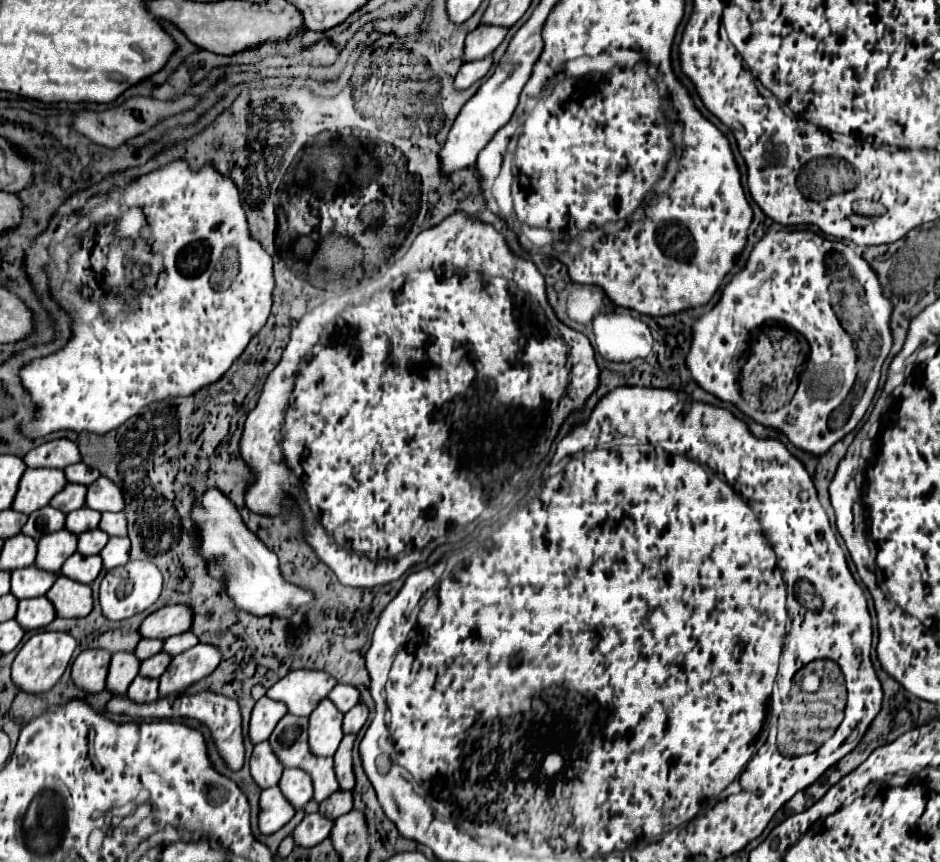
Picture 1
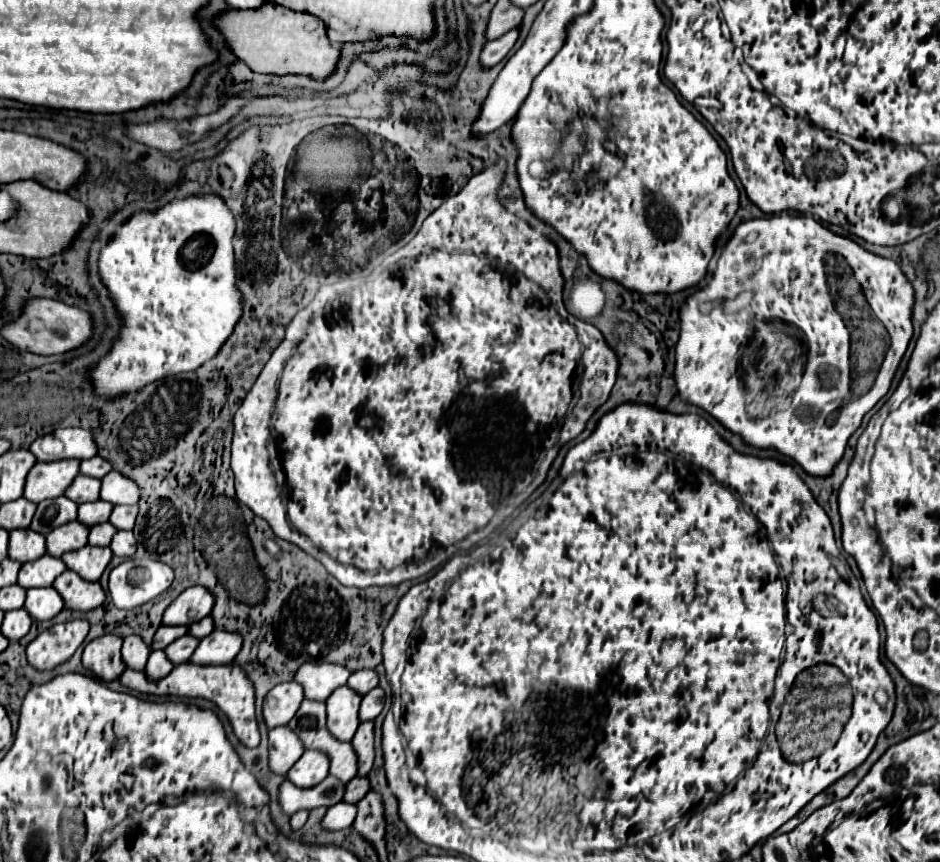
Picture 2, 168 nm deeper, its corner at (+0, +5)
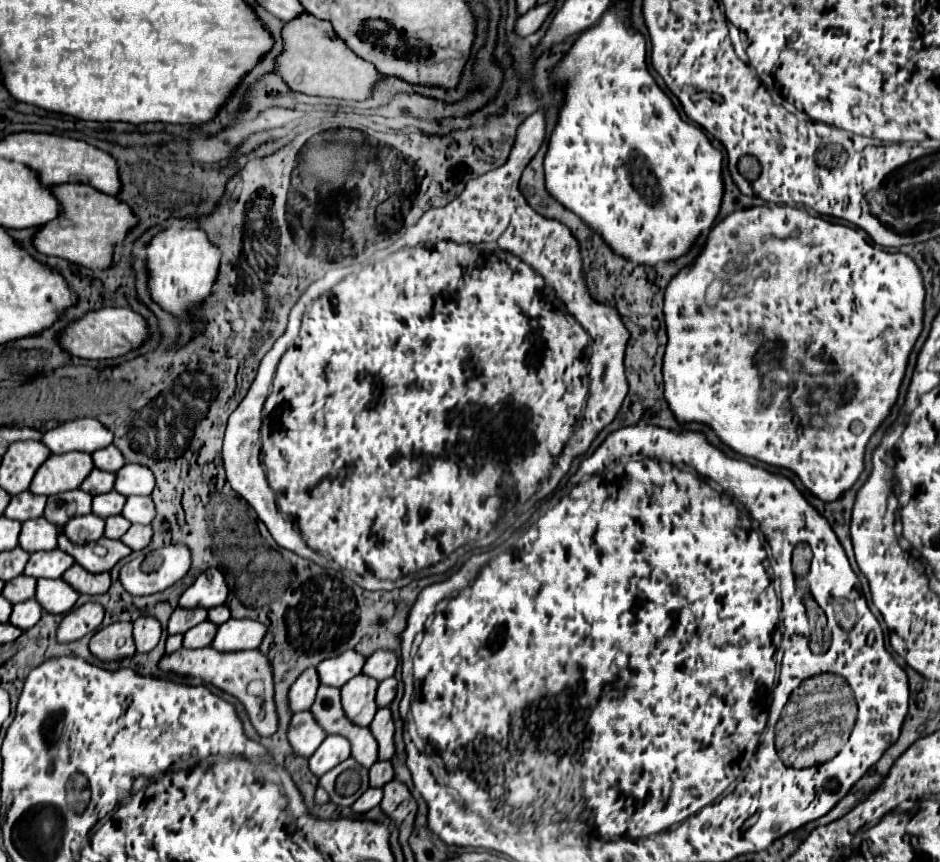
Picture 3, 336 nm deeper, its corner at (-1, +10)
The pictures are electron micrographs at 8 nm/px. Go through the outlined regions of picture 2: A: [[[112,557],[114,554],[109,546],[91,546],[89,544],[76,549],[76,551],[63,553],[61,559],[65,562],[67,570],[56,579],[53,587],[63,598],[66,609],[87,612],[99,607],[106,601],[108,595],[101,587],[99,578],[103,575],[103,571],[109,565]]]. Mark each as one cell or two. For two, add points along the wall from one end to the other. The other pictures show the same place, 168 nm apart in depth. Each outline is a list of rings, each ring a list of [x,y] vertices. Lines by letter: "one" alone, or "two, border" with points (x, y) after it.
A: two, border (67, 569), (74, 570), (86, 580), (98, 582)

